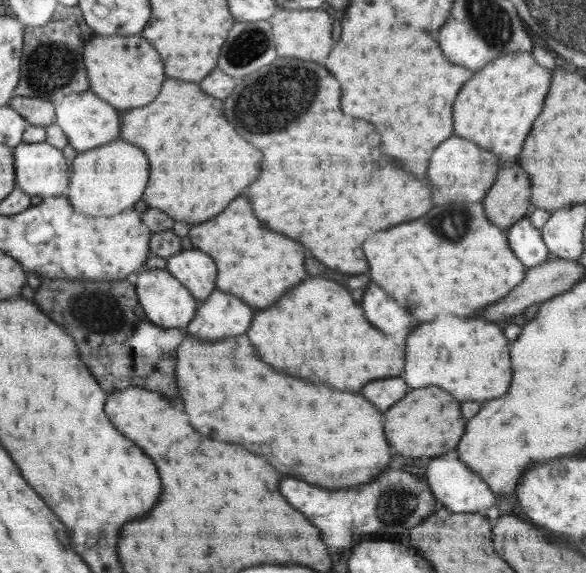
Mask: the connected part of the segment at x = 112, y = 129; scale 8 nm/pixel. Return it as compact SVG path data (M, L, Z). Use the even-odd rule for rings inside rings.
M93 91L69 94L55 105L55 123L60 126L76 152L103 146L120 136L121 122L117 109L99 98Z

